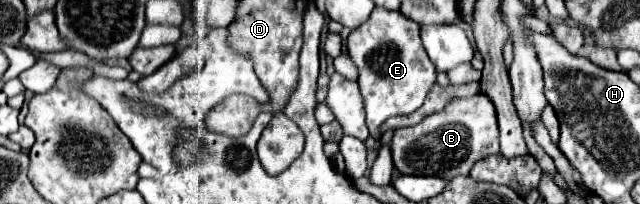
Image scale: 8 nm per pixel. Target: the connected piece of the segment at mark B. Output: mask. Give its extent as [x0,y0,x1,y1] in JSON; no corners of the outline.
[389,94,499,180]

